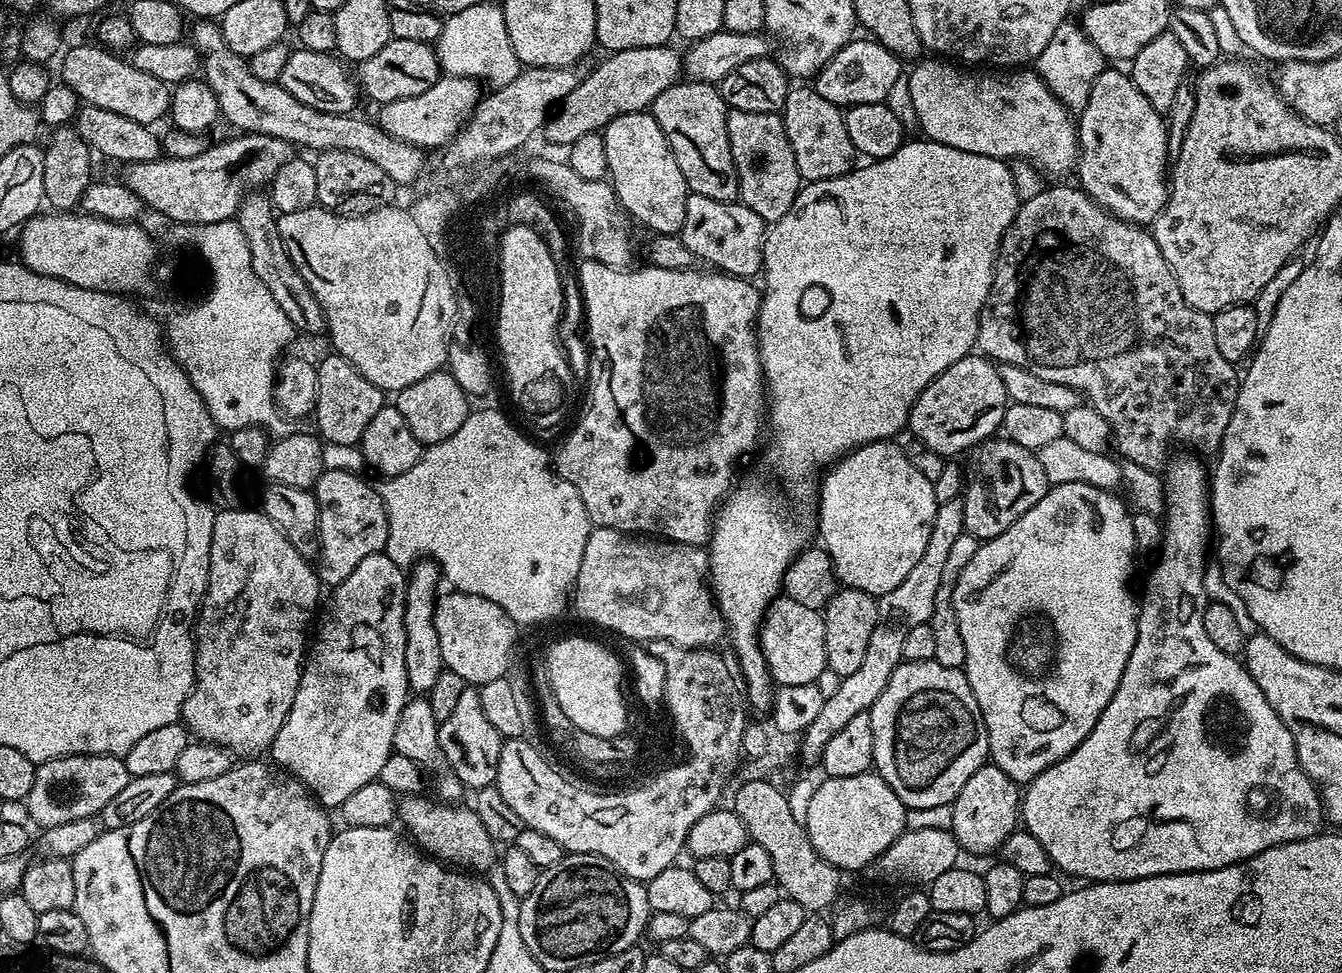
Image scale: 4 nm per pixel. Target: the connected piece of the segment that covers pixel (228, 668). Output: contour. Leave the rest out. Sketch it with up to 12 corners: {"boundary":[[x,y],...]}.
{"boundary":[[263,511],[212,518],[182,723],[240,758],[298,694],[315,567]]}

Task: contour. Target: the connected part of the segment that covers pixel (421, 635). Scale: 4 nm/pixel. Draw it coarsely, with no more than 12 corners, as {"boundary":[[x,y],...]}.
{"boundary":[[435,560],[406,576],[406,678],[427,694],[445,672],[438,626]]}

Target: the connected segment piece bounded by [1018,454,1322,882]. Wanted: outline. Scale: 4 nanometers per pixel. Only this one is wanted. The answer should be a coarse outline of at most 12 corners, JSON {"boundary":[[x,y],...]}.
{"boundary":[[1210,472],[1094,730],[1023,789],[1065,877],[1213,872],[1317,835],[1292,732],[1206,638]]}

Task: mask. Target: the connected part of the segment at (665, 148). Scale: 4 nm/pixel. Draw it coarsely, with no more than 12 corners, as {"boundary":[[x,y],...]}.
{"boundary":[[651,111],[603,128],[607,179],[649,233],[677,235],[690,193]]}

